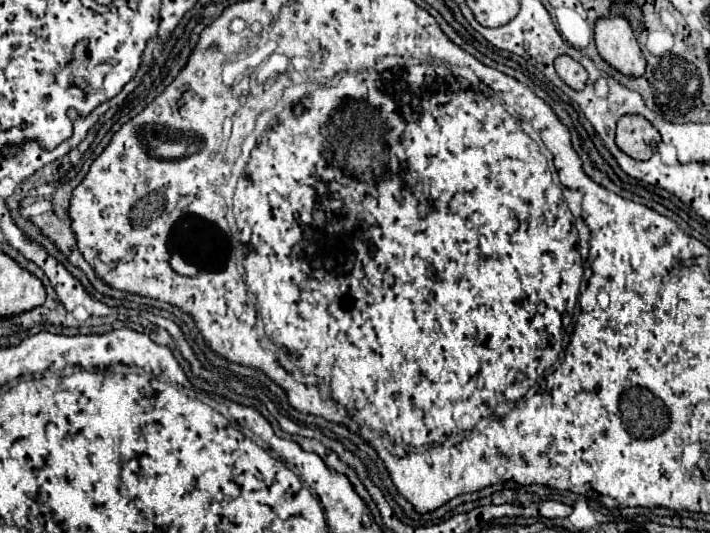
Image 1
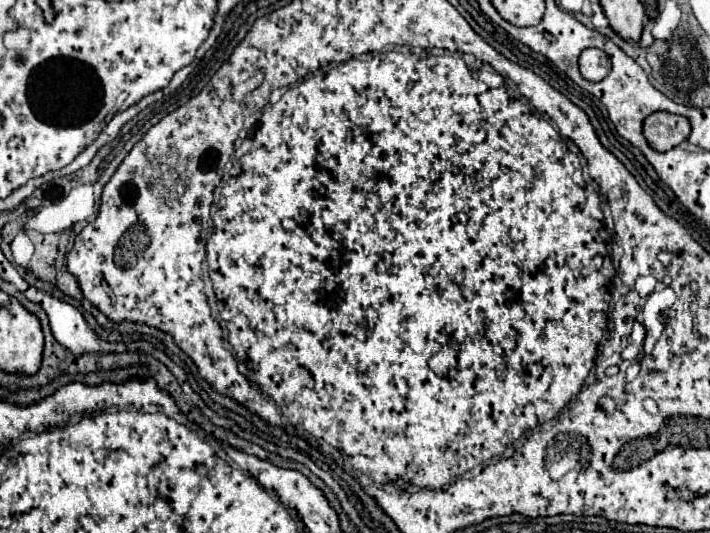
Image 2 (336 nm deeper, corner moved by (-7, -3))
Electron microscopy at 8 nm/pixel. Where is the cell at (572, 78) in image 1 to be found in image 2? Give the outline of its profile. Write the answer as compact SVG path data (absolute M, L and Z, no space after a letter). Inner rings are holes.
M586 48L578 60L580 64L580 72L586 80L590 82L600 82L602 78L608 76L612 62L608 58L608 54L600 48Z

